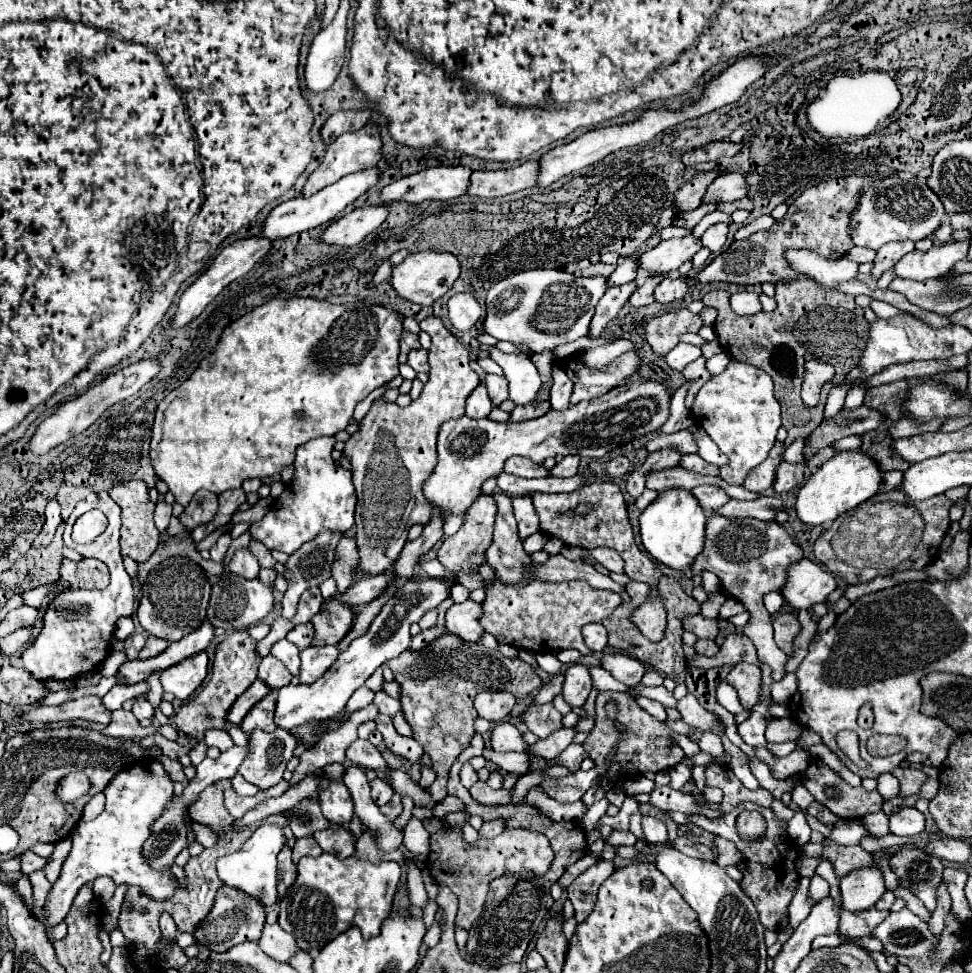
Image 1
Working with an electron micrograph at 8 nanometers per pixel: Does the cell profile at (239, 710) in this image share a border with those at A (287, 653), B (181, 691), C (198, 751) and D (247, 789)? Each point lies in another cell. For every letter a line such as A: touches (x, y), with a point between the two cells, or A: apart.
A: apart
B: apart
C: apart
D: apart

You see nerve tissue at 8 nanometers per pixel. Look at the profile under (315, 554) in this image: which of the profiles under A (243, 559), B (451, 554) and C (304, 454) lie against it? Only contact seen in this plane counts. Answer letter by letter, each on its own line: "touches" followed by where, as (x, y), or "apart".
A: apart
B: apart
C: touches (315, 537)

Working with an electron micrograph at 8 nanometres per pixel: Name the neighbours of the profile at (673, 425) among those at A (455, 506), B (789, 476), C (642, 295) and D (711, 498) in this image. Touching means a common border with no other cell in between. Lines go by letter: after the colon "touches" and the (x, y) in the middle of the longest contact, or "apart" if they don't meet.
A: touches (670, 412)
B: apart
C: apart
D: apart

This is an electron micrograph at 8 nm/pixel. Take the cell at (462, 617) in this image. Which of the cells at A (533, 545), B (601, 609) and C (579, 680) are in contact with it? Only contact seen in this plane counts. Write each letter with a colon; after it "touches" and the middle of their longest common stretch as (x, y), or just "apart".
A: apart
B: touches (479, 617)
C: apart

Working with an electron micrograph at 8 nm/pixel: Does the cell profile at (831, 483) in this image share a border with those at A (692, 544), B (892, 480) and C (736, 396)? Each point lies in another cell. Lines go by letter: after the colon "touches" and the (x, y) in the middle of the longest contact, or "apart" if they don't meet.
A: apart
B: touches (881, 481)
C: apart

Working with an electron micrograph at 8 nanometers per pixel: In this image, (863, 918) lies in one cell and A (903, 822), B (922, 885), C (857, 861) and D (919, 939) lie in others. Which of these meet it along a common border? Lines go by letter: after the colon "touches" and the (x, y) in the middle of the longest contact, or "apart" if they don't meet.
A: apart
B: apart
C: apart
D: touches (879, 923)

